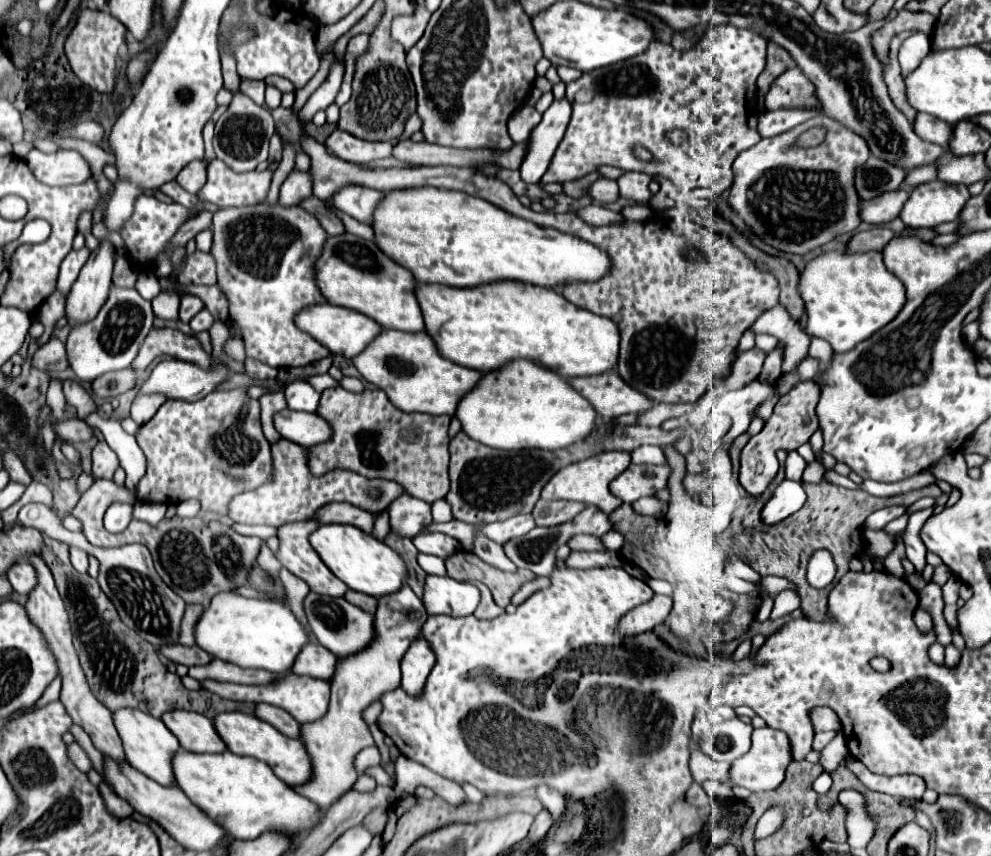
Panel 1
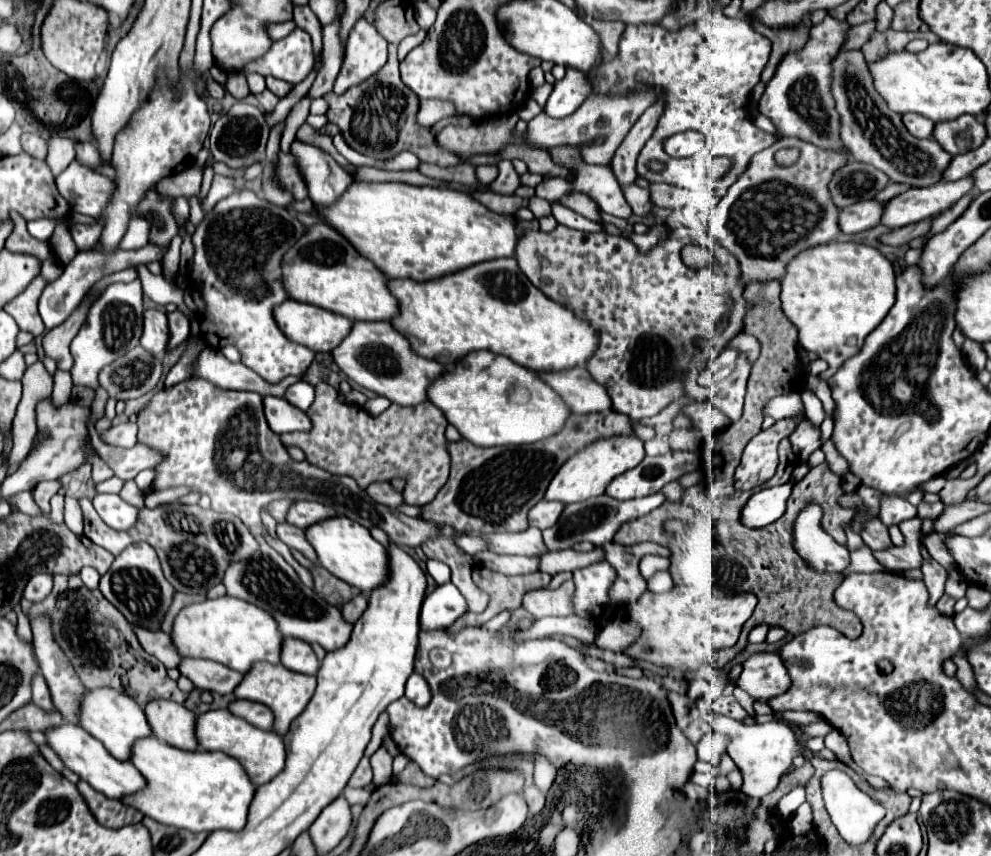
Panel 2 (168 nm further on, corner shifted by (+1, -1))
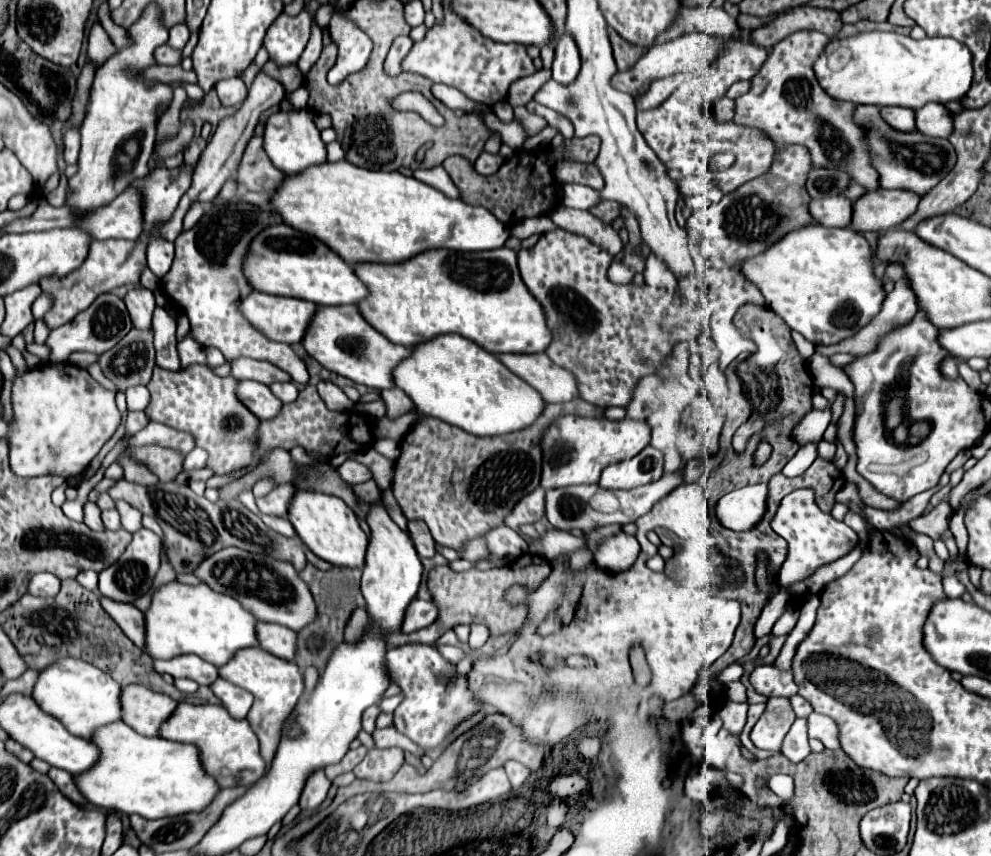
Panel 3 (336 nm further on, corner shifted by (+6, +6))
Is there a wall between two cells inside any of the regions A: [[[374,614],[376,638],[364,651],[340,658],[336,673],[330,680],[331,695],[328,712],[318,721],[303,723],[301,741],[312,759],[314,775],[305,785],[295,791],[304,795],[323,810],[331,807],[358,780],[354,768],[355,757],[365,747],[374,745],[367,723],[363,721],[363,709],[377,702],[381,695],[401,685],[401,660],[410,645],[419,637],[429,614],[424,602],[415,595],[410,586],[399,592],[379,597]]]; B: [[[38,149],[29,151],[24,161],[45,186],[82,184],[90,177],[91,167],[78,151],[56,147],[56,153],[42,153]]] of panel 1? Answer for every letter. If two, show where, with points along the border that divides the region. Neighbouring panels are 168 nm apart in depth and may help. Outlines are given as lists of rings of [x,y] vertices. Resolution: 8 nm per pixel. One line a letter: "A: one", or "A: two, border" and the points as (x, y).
A: one
B: one

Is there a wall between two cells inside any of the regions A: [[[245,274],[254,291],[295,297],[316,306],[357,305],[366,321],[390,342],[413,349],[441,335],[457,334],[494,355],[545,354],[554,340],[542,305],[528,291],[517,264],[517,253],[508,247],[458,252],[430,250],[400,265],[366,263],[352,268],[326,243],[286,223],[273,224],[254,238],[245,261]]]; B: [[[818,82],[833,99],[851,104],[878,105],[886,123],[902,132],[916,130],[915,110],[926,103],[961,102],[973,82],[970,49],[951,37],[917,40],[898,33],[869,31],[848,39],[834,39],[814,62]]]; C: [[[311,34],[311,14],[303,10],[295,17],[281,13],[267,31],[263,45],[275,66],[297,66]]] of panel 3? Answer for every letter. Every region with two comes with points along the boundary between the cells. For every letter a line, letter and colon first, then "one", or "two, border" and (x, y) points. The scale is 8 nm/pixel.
A: two, border (355, 268), (354, 271), (357, 276), (369, 291), (369, 295), (363, 301), (356, 304)
B: two, border (881, 108), (884, 105), (898, 105), (914, 110)
C: one

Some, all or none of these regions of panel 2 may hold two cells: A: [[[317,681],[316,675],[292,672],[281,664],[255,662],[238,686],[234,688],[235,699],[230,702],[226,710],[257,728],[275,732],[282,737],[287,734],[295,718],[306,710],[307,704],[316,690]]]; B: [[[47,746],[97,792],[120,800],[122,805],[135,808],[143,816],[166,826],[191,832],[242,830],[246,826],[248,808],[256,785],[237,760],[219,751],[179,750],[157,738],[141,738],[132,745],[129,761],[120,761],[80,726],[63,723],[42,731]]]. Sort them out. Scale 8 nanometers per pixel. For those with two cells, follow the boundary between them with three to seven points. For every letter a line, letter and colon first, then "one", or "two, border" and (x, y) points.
A: two, border (235, 699), (251, 699), (263, 703), (273, 715), (272, 730)
B: two, border (127, 761), (145, 779), (145, 784), (136, 792), (128, 793), (119, 799)

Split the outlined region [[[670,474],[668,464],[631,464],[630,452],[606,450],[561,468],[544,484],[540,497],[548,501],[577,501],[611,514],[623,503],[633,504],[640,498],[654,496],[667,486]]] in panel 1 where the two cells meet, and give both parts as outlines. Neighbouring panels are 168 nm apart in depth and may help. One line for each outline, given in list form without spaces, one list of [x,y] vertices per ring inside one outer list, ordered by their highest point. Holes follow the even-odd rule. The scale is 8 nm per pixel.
[[[606,450],[603,453],[592,455],[584,460],[570,463],[558,471],[548,483],[542,488],[541,499],[543,500],[567,500],[577,501],[586,504],[586,506],[596,506],[606,514],[616,511],[623,501],[617,499],[610,492],[610,482],[616,479],[620,473],[624,472],[631,465],[630,452],[618,450]]]
[[[631,464],[610,482],[610,492],[623,503],[633,504],[664,489],[670,474],[668,464]]]

